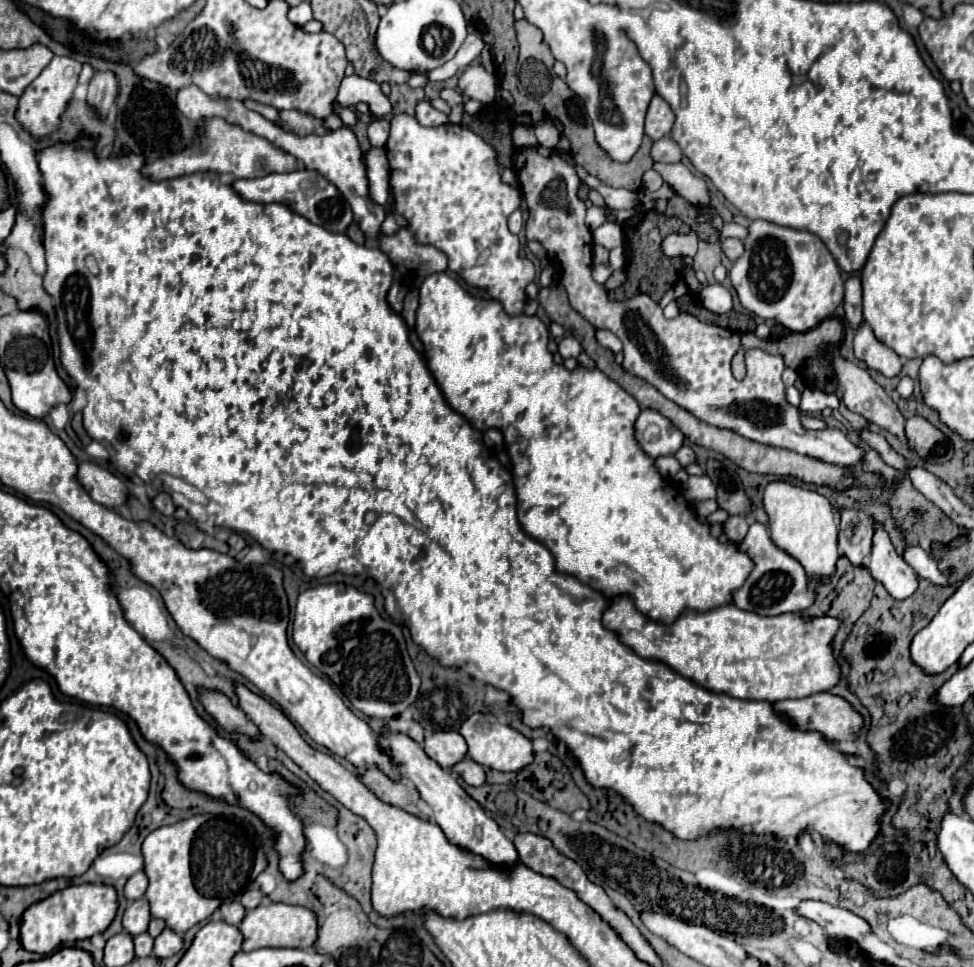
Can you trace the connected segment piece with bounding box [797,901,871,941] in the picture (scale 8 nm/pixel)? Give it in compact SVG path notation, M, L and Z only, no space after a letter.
M803 901L801 907L797 909L797 913L801 917L807 917L807 919L815 921L817 925L821 925L829 933L829 937L833 937L837 941L841 941L841 939L859 941L871 931L871 927L865 919L861 919L841 907L831 907L823 901Z

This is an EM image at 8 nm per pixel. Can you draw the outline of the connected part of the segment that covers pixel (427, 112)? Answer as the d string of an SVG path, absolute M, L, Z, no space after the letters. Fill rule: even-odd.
M421 101L417 105L417 119L425 127L437 127L437 125L445 125L449 121L447 115L441 113L441 111L437 111L435 107L431 107L429 101Z

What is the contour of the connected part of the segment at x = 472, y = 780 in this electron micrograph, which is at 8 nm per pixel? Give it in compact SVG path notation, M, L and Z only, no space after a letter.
M469 757L459 761L453 767L453 773L457 777L461 777L467 785L473 785L473 787L481 787L485 783L485 769L479 763L475 763L473 759L469 759Z

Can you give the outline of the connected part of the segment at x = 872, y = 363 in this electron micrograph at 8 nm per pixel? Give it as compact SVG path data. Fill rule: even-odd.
M865 321L855 329L853 351L855 357L865 361L869 369L877 369L887 377L895 377L903 365L899 355L893 349L889 349L885 343L881 343Z

